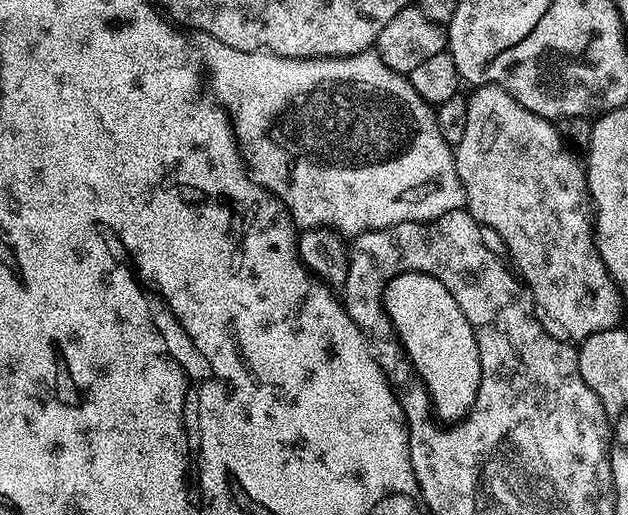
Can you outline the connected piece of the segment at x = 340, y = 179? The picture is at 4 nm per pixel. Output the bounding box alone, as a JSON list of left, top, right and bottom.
[200,35,465,237]

